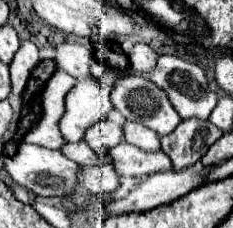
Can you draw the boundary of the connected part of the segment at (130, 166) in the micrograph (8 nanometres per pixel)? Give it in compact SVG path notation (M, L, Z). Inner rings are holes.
M121 142L119 146L111 148L109 156L113 158L113 166L115 166L115 170L119 170L121 176L141 178L141 176L147 176L153 172L163 172L163 170L173 168L171 160L161 150L145 152L127 142Z

